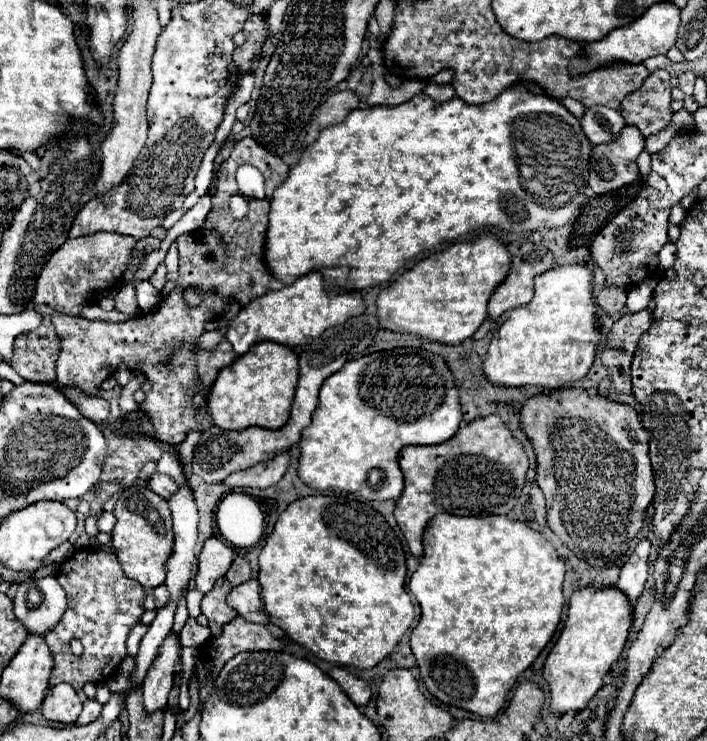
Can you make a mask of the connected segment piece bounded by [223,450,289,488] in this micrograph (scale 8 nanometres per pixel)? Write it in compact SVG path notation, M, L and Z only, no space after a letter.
M289 450L277 454L267 462L259 462L253 468L231 474L223 484L231 488L269 488L281 480L281 476L287 470L287 464L289 464Z

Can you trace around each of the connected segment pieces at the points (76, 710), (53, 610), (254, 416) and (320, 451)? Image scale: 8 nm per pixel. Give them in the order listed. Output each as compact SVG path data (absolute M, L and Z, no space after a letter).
M57 684L53 686L41 706L41 714L51 722L63 722L63 724L75 724L81 714L81 698L69 684Z
M55 576L41 580L25 580L19 584L15 596L15 616L19 622L37 636L45 636L59 624L67 608L65 592Z
M259 342L251 346L247 354L237 356L233 364L221 368L207 396L207 412L221 430L241 430L249 426L281 428L289 418L297 376L297 354L289 346Z
M395 348L395 350L383 350L383 352L373 352L373 354L367 354L367 356L361 356L357 360L349 360L347 366L343 366L339 372L331 374L321 390L319 390L319 406L315 408L313 412L313 420L311 424L301 432L301 442L299 442L299 450L301 450L301 456L299 456L299 478L315 488L315 490L341 490L341 492L349 492L349 494L357 494L365 500L397 500L403 492L403 474L399 470L399 464L397 464L397 454L401 448L405 446L431 446L431 444L441 444L445 440L449 440L457 428L461 424L461 406L459 406L459 394L457 394L457 388L455 388L455 382L453 382L453 376L445 364L445 360L429 350L423 350L423 348Z

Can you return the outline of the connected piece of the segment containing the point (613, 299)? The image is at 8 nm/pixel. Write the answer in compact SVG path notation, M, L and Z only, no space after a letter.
M605 286L597 294L597 304L605 316L613 316L625 308L625 298L627 296L623 296L623 292L615 292L615 288Z

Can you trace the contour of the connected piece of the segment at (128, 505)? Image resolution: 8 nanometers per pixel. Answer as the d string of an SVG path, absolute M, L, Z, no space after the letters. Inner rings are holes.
M127 486L123 488L115 510L117 524L111 532L115 556L123 568L123 572L137 580L143 588L155 588L163 584L163 564L171 554L173 544L173 528L171 528L171 512L167 500L157 496L145 486ZM137 494L139 494L139 510L137 510Z

